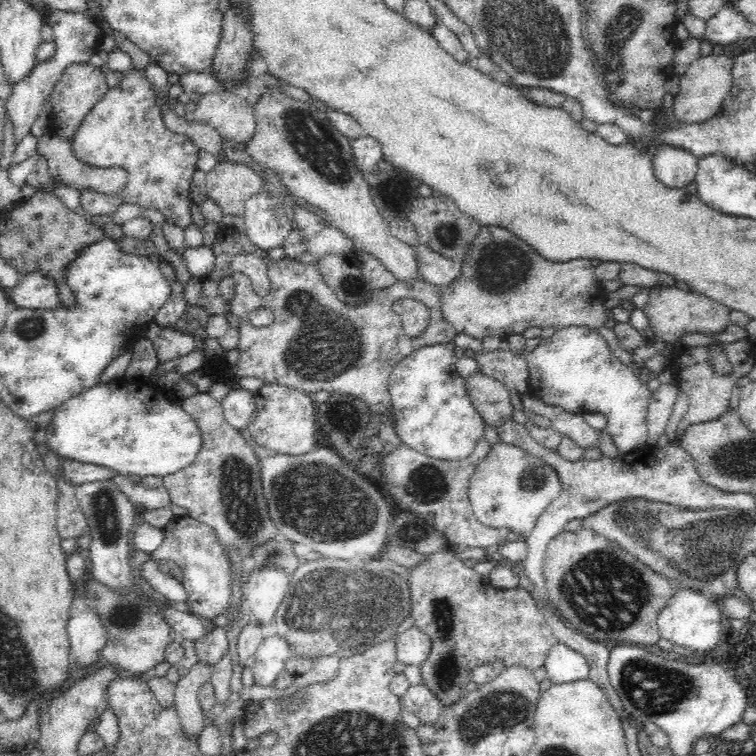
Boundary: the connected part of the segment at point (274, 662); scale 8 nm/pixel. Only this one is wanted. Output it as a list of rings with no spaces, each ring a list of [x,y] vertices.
[[[266,635],[256,651],[256,662],[252,667],[254,684],[276,686],[278,673],[285,669],[284,663],[294,653],[288,641],[280,635]]]

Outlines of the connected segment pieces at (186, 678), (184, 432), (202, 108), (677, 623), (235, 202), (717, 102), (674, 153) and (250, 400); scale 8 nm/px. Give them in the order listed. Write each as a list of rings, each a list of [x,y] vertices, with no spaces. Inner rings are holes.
[[[199,660],[175,684],[173,705],[176,707],[183,731],[189,740],[198,740],[206,727],[207,715],[201,709],[198,690],[200,690],[200,684],[211,682],[213,667]]]
[[[123,376],[122,378],[112,380],[112,382],[87,389],[85,392],[69,398],[66,402],[63,402],[60,406],[55,408],[54,416],[44,428],[47,438],[47,443],[44,448],[54,451],[60,458],[103,466],[112,469],[116,471],[118,475],[125,477],[130,476],[130,474],[136,474],[136,476],[140,476],[141,478],[150,475],[165,477],[166,475],[174,474],[175,472],[190,466],[190,464],[194,462],[202,444],[202,437],[200,436],[198,425],[194,422],[194,419],[189,413],[182,408],[182,399],[178,397],[178,400],[173,400],[174,397],[176,397],[176,395],[174,395],[174,389],[164,389],[159,386],[154,386],[148,378],[130,380]]]
[[[210,92],[193,99],[188,115],[216,129],[224,142],[249,142],[256,132],[255,107],[232,92]]]
[[[678,588],[670,602],[658,614],[659,636],[678,646],[708,654],[722,640],[722,616],[720,602],[691,588]]]
[[[220,162],[206,173],[207,196],[224,214],[243,216],[245,202],[261,192],[262,177],[240,162]]]
[[[713,52],[695,60],[680,75],[680,92],[674,97],[673,110],[680,123],[698,124],[716,116],[732,88],[732,66],[736,55],[717,55]]]
[[[664,144],[651,157],[654,174],[664,186],[684,189],[695,181],[699,158],[688,150]]]
[[[244,388],[233,389],[221,400],[223,415],[230,426],[241,431],[246,428],[255,413],[255,394]]]

